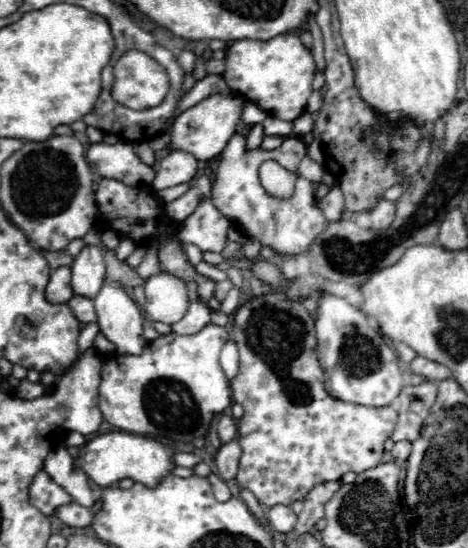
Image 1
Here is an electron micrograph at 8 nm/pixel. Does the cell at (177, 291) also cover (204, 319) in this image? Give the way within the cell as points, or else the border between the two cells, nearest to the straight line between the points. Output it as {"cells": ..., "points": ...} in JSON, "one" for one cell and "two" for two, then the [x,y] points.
{"cells":"two","points":[[171,326],[173,323],[180,321],[183,318],[183,315],[185,315],[185,313],[187,312],[187,309],[189,308],[189,285]]}

